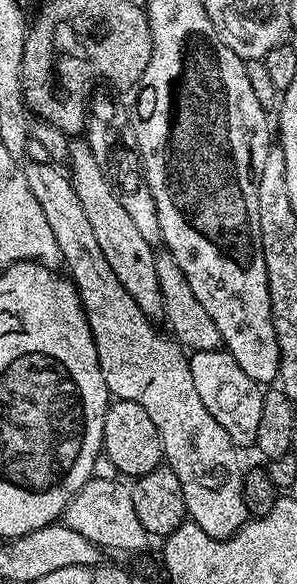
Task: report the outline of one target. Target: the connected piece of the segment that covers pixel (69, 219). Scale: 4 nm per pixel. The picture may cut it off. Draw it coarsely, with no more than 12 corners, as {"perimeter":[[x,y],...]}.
{"perimeter":[[22,167],[80,293],[109,393],[158,426],[191,523],[250,519],[245,469],[98,246],[69,173]]}

